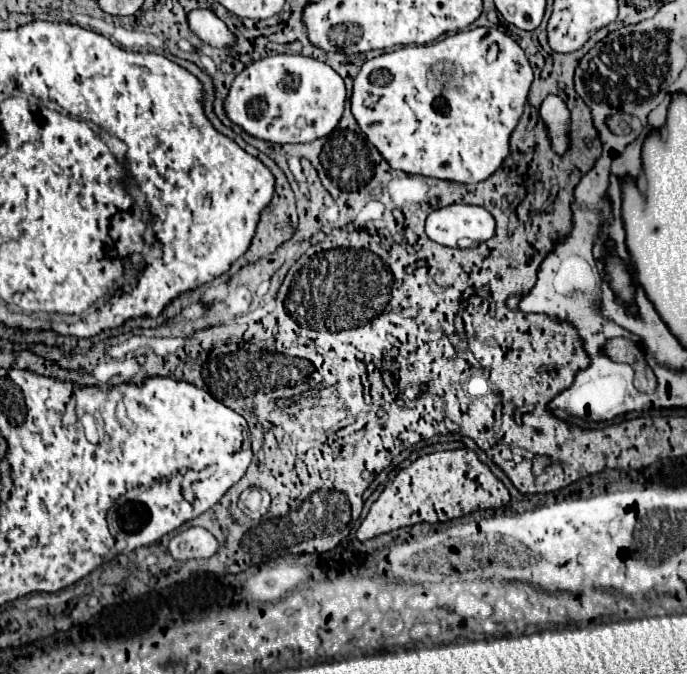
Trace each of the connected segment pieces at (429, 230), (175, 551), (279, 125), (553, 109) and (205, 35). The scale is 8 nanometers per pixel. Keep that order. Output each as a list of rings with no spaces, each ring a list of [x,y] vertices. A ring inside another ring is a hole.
[[[452,204],[426,218],[426,234],[442,246],[456,246],[460,238],[486,242],[494,236],[494,218],[483,207]]]
[[[192,526],[184,532],[178,532],[170,540],[170,554],[176,560],[192,560],[192,558],[210,558],[218,550],[218,540],[200,526]]]
[[[277,54],[252,62],[236,76],[226,98],[226,114],[250,136],[276,144],[296,144],[328,136],[342,118],[344,102],[346,84],[332,68],[324,68],[324,62]]]
[[[558,96],[545,98],[540,108],[540,116],[546,120],[546,126],[550,130],[554,152],[564,154],[568,148],[568,122],[570,122],[570,112],[566,110],[566,104]]]
[[[196,8],[186,14],[190,30],[210,46],[236,46],[236,36],[228,30],[228,26],[218,18],[212,16],[210,10]]]

